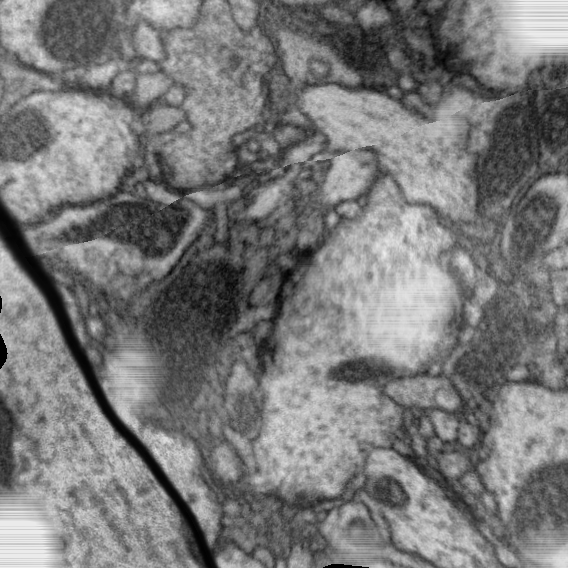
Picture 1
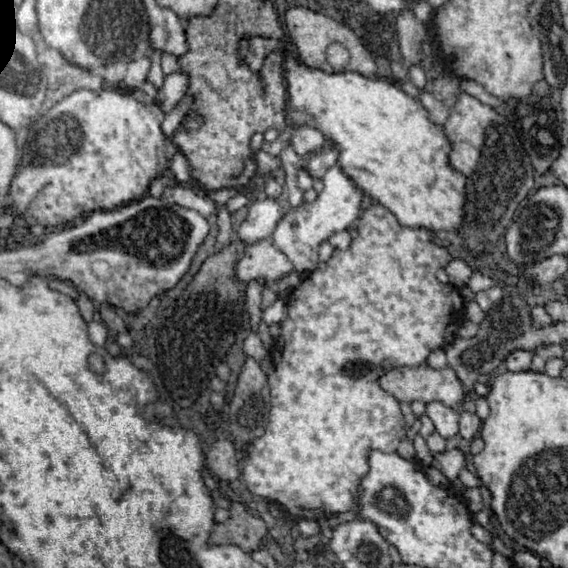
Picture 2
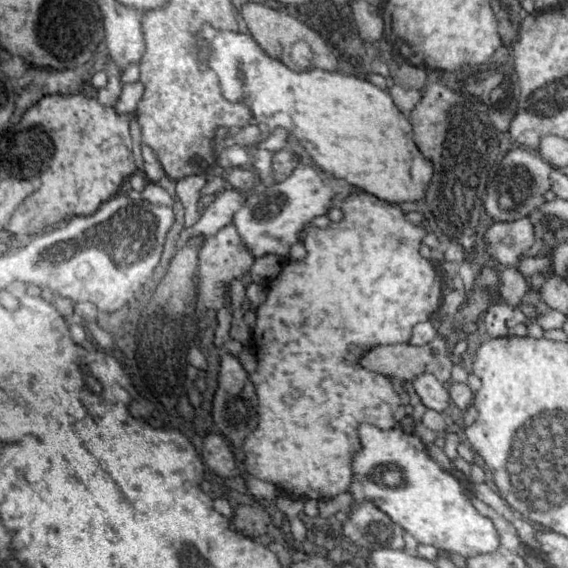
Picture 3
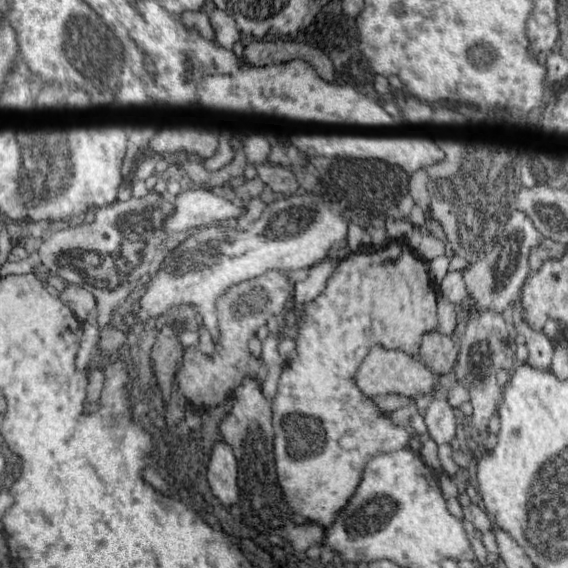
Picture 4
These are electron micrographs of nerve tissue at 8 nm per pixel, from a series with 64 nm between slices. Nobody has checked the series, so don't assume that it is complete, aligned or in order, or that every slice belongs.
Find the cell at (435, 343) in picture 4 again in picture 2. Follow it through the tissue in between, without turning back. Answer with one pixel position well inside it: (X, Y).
(436, 359)

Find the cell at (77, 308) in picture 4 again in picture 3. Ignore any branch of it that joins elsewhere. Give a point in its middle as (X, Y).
(87, 311)

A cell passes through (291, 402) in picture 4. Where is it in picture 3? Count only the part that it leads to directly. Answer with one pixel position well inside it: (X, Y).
(367, 285)

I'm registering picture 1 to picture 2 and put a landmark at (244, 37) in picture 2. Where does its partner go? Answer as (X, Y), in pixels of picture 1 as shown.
(227, 46)

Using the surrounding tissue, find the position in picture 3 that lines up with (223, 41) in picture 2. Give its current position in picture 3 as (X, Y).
(186, 40)

